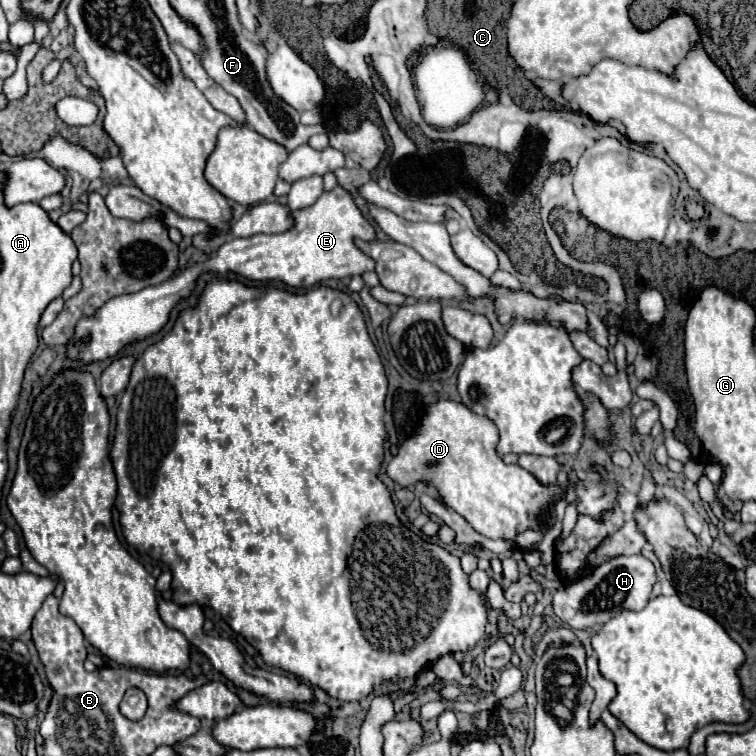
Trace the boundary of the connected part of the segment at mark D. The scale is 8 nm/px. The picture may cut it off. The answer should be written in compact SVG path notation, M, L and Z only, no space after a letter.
M438 399L428 407L416 435L400 445L398 455L388 463L386 473L400 487L410 487L416 481L432 483L452 511L460 513L478 533L490 539L512 541L512 537L530 529L554 529L556 513L552 507L560 499L568 505L576 503L578 515L590 515L596 517L596 521L604 521L604 515L616 507L618 485L610 481L602 465L592 465L592 471L600 475L600 481L568 481L566 491L562 491L558 483L540 485L540 481L520 465L506 465L496 455L496 443L498 429L490 419L472 413L462 403Z

